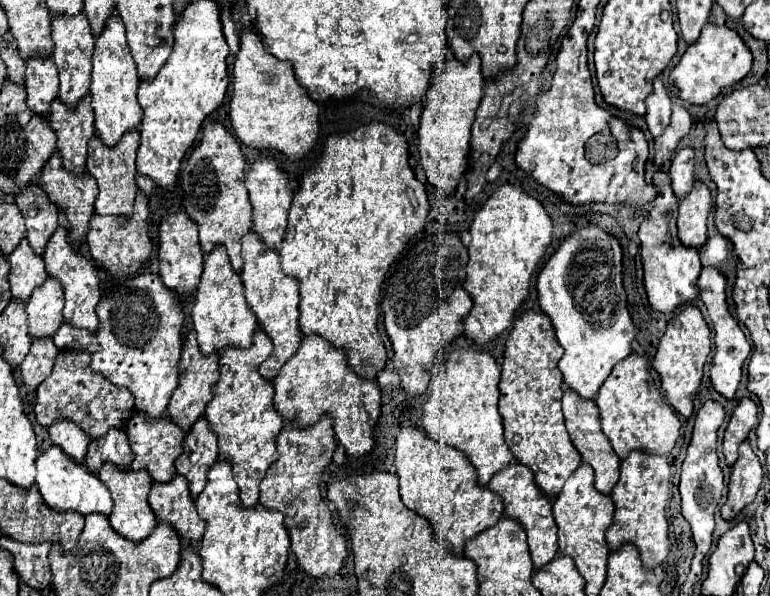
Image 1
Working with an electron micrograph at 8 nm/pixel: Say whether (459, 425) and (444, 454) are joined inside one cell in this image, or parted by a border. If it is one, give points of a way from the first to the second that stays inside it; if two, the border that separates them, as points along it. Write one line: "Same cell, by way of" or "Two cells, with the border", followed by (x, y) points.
Two cells, with the border (424, 429), (427, 435), (435, 441), (451, 445), (451, 447), (460, 449), (465, 453), (471, 465), (477, 470), (478, 482), (482, 486), (488, 486)

